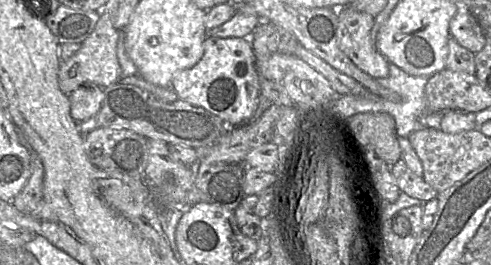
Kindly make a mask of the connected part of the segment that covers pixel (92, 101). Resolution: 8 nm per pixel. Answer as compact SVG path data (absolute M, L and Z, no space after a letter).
M83 85L68 95L70 115L77 123L94 116L104 100L104 89L97 85Z

